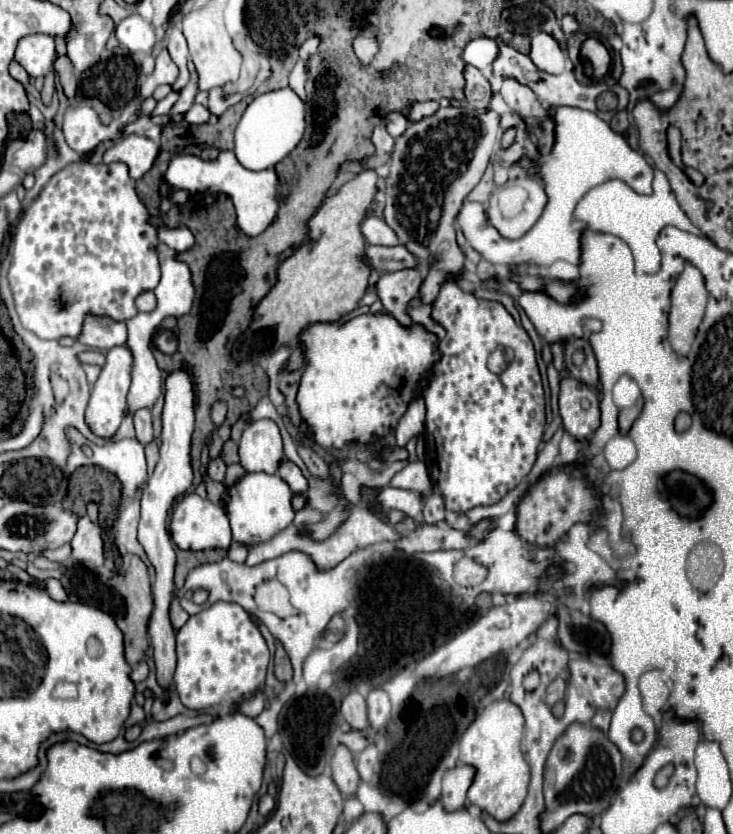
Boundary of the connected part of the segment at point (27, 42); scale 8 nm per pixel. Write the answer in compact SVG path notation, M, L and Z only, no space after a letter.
M31 34L21 38L15 50L15 60L27 70L31 78L45 76L53 66L55 40L47 34Z

